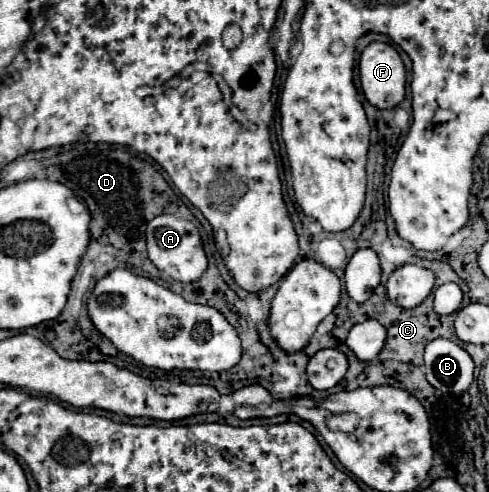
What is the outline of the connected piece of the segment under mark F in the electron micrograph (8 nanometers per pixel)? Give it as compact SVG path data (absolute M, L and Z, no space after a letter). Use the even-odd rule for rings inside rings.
M371 42L359 60L361 88L369 104L391 110L405 98L405 64L399 52L385 42Z

